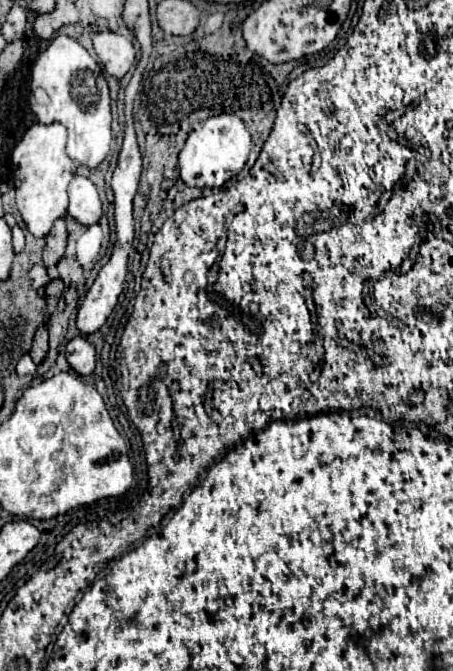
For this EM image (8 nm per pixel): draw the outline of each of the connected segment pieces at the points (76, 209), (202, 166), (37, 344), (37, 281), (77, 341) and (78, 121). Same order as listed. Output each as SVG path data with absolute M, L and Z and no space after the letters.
M75 175L69 183L67 193L69 193L67 213L81 225L95 225L103 213L95 185L87 177Z
M215 115L203 121L189 137L185 147L179 153L179 173L185 185L189 187L221 187L231 177L235 177L243 167L251 151L251 135L245 129L243 121L235 115Z
M39 327L37 333L35 333L35 339L33 339L33 347L29 351L29 355L31 355L31 359L33 359L35 365L39 365L45 359L47 349L49 349L49 345L47 345L47 329Z
M37 263L37 265L31 267L31 271L29 271L29 279L31 279L31 287L33 287L33 289L45 287L45 285L51 281L49 275L47 275L45 265L41 265L41 263Z
M75 337L67 343L67 361L79 375L91 375L95 371L95 349L85 337Z
M57 35L37 57L30 84L29 104L39 123L65 125L69 131L67 155L85 167L97 167L111 149L111 101L107 81L95 59L75 39Z

